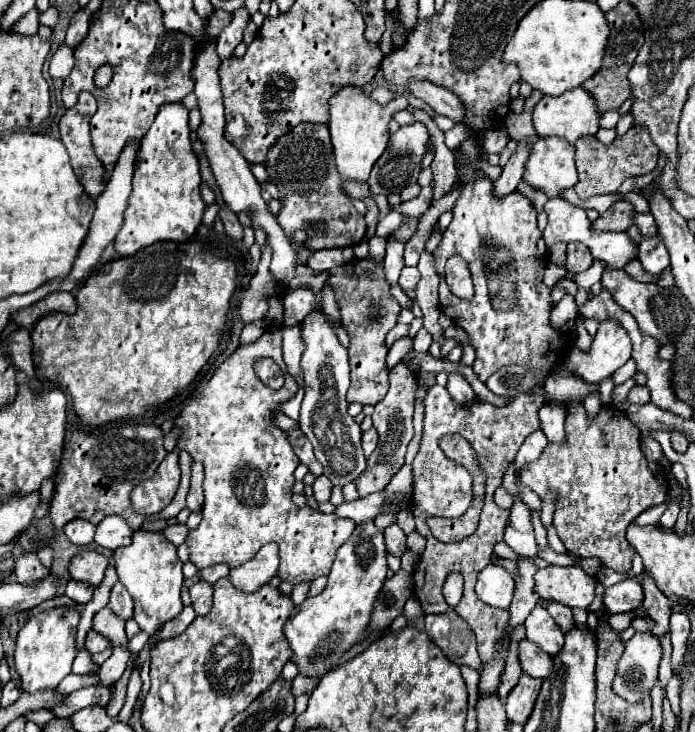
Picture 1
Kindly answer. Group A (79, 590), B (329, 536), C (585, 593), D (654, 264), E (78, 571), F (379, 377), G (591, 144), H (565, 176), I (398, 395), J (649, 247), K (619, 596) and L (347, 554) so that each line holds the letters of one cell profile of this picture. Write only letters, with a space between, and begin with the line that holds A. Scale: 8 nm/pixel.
A
B
C
D J
E
F
G
H
I
K
L

